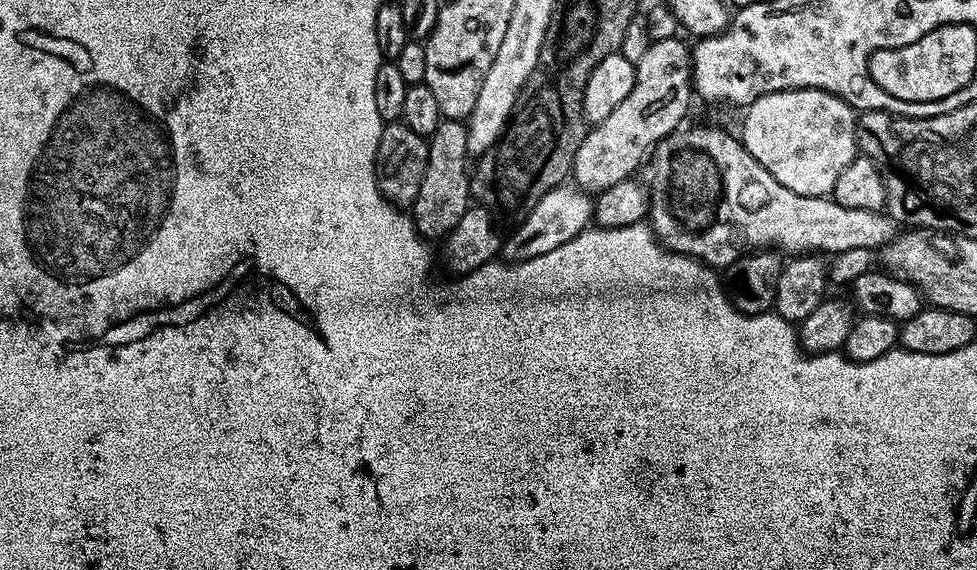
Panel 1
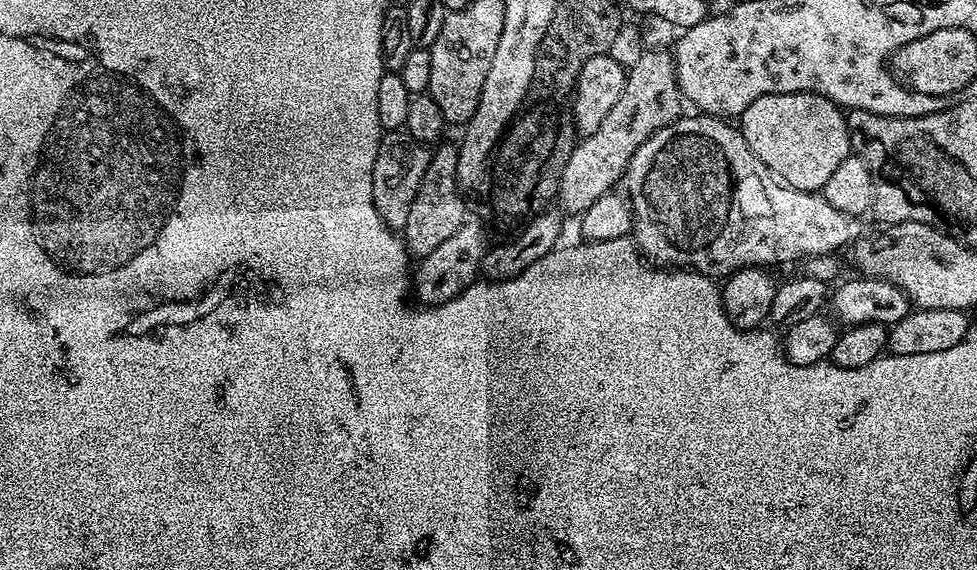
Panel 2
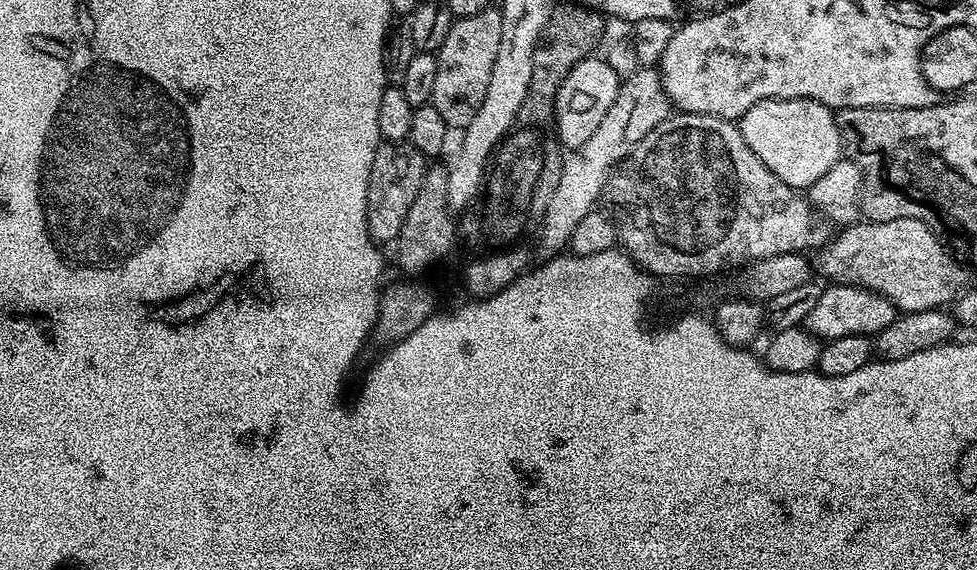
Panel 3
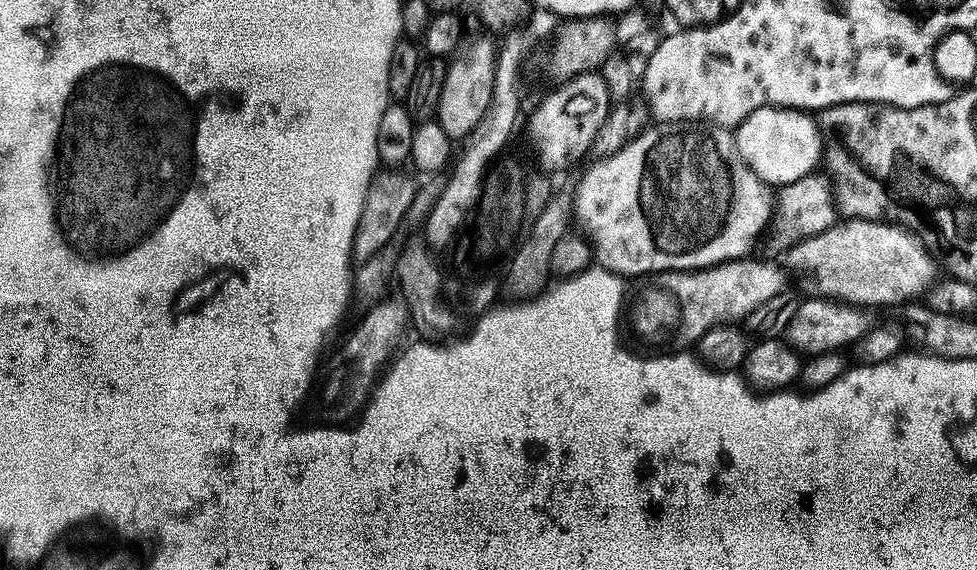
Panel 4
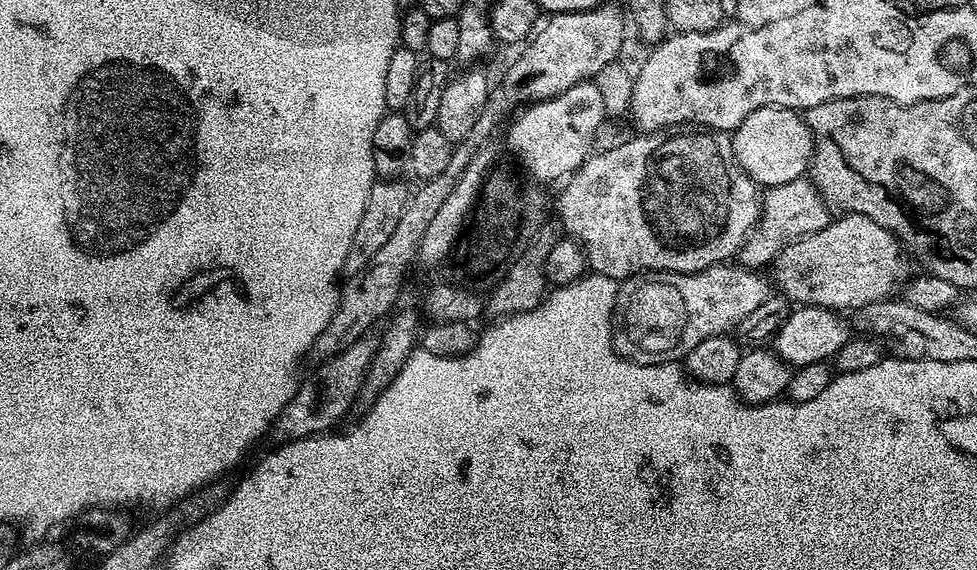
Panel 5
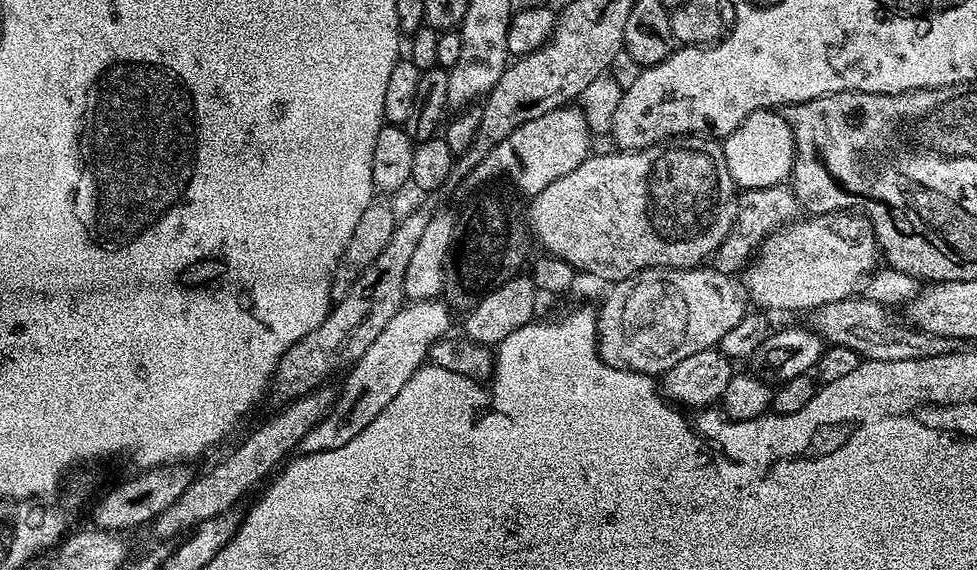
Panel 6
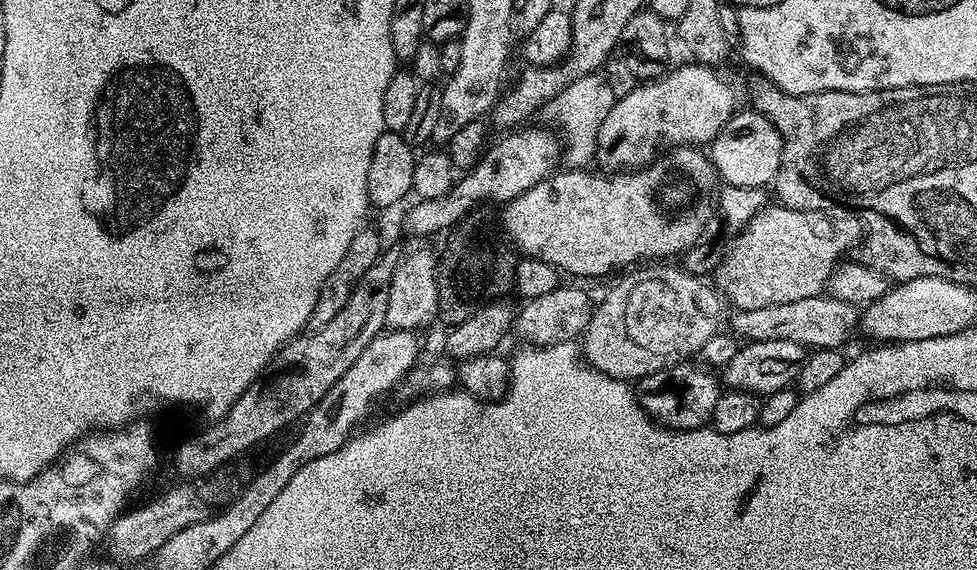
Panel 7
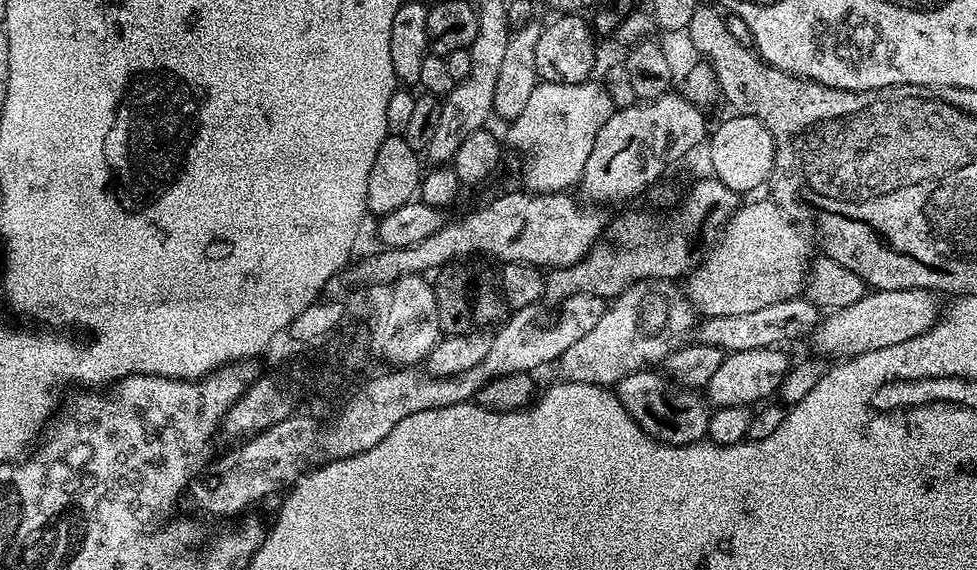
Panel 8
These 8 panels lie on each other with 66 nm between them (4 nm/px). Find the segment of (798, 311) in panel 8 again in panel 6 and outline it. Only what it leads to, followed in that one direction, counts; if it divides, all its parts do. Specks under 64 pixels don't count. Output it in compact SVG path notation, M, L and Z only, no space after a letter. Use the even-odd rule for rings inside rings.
M863 295L847 296L844 300L830 302L810 312L810 327L829 345L849 347L858 356L868 362L897 364L899 362L918 362L923 356L941 356L943 352L952 352L953 341L926 334L895 316L896 312L876 301L870 301Z

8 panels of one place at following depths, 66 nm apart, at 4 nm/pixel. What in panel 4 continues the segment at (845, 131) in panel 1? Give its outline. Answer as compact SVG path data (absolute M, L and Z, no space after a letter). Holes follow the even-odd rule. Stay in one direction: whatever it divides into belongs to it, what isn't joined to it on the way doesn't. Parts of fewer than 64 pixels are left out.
M759 108L754 114L747 116L734 129L736 145L742 158L759 174L768 186L783 186L794 183L803 176L811 176L821 167L824 154L824 134L820 130L817 117L805 114L799 108Z

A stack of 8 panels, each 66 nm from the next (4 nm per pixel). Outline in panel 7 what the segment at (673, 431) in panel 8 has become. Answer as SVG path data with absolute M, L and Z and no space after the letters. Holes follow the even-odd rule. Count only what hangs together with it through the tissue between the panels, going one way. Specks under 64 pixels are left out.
M685 362L643 376L635 385L634 391L645 412L656 423L679 432L689 432L711 425L714 406L718 403L722 384L717 373L703 363Z

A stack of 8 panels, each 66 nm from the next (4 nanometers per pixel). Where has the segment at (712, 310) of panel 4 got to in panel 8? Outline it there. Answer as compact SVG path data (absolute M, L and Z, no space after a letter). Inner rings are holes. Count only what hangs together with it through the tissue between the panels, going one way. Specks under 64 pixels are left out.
M676 280L633 281L605 307L602 318L590 334L578 338L578 342L560 356L558 369L561 377L570 382L614 386L626 378L626 374L663 365L669 354L689 343L697 323L698 313L692 307L687 291Z

